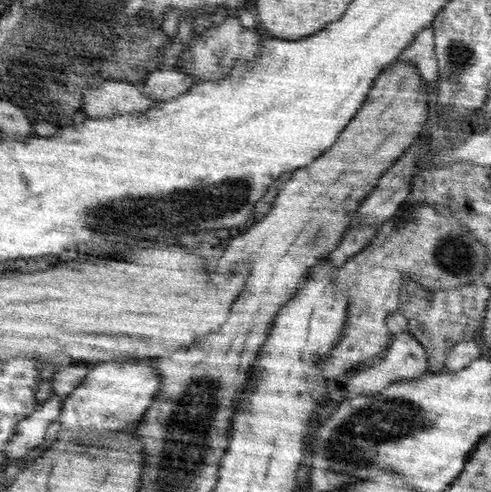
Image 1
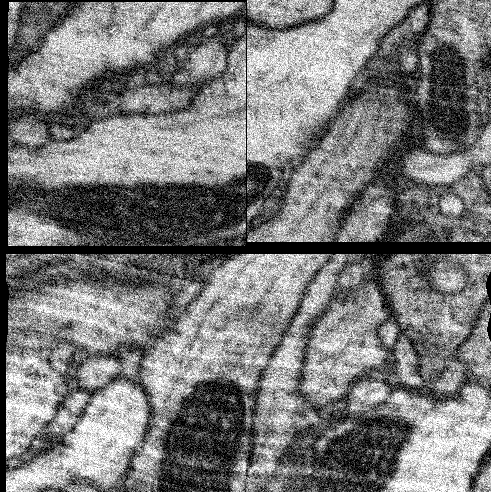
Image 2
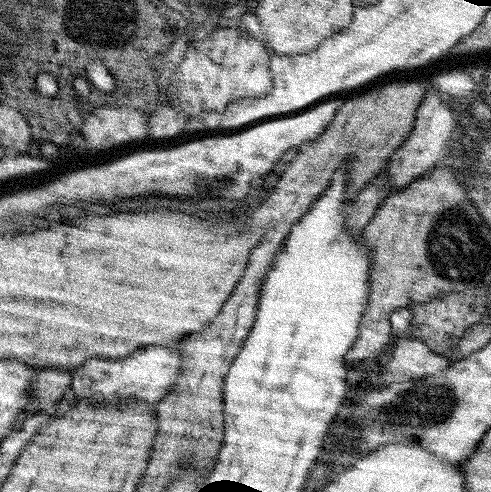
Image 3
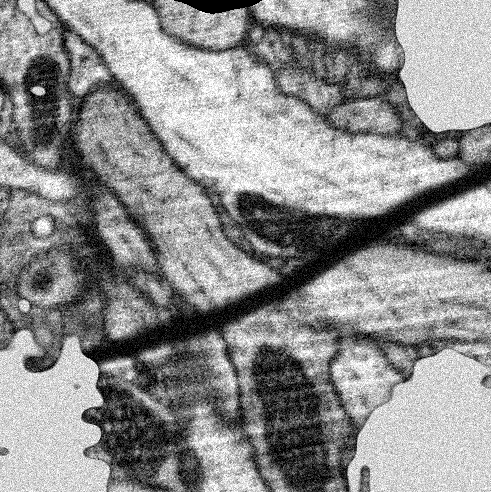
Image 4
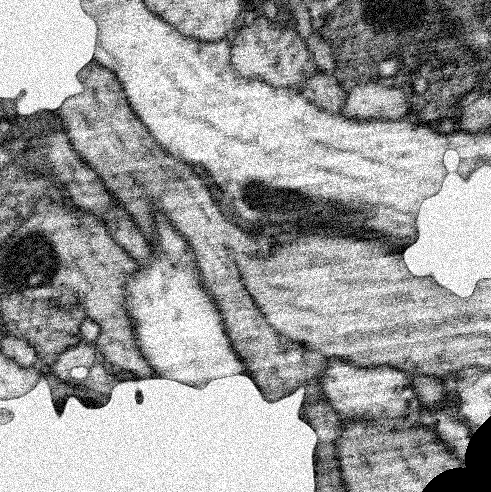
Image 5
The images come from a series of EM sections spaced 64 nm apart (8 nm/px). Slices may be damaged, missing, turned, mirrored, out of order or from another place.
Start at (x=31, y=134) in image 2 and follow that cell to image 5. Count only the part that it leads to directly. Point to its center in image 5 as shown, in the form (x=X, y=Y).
(x=478, y=116)

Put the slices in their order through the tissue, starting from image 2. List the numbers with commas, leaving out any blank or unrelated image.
2, 4, 1, 5, 3

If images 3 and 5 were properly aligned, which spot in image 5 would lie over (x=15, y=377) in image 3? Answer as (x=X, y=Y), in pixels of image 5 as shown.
(x=472, y=388)

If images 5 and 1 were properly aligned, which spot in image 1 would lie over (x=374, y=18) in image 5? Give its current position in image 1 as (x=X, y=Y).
(x=106, y=16)

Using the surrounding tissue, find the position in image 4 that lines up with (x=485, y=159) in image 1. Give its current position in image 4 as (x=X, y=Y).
(x=8, y=182)

